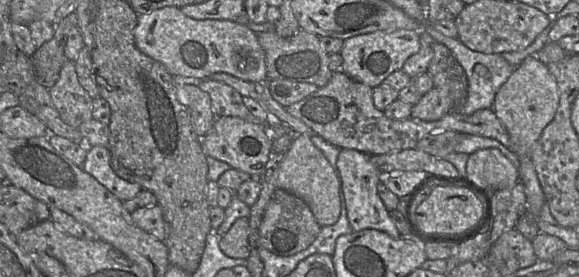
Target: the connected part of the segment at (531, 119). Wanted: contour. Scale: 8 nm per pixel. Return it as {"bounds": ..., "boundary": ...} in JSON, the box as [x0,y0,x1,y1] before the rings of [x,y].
{"bounds":[493,56,560,216],"boundary":[[[535,56],[525,58],[512,72],[496,94],[493,111],[506,128],[513,143],[513,153],[520,161],[520,182],[525,187],[527,213],[538,216],[546,203],[546,197],[539,182],[531,158],[533,145],[543,130],[555,117],[560,102],[556,80],[548,67]]]}

